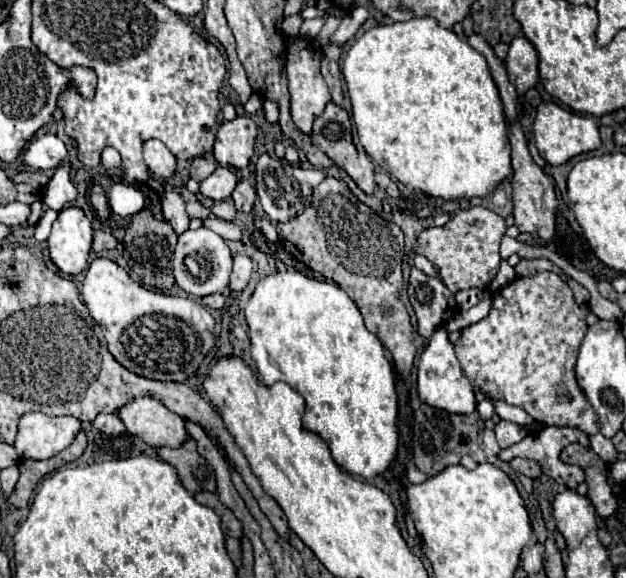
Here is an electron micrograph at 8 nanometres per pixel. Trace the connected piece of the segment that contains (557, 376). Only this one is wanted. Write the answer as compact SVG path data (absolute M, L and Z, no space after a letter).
M542 271L532 277L516 277L506 287L502 287L502 291L492 293L492 307L486 319L462 329L460 339L454 343L456 357L462 365L464 375L468 377L470 373L470 383L474 391L488 393L492 401L502 399L510 405L522 407L532 419L536 419L542 425L568 425L592 435L598 433L600 423L596 411L588 403L584 391L578 387L574 377L578 349L588 329L586 315L588 307L576 305L570 287L556 273Z

